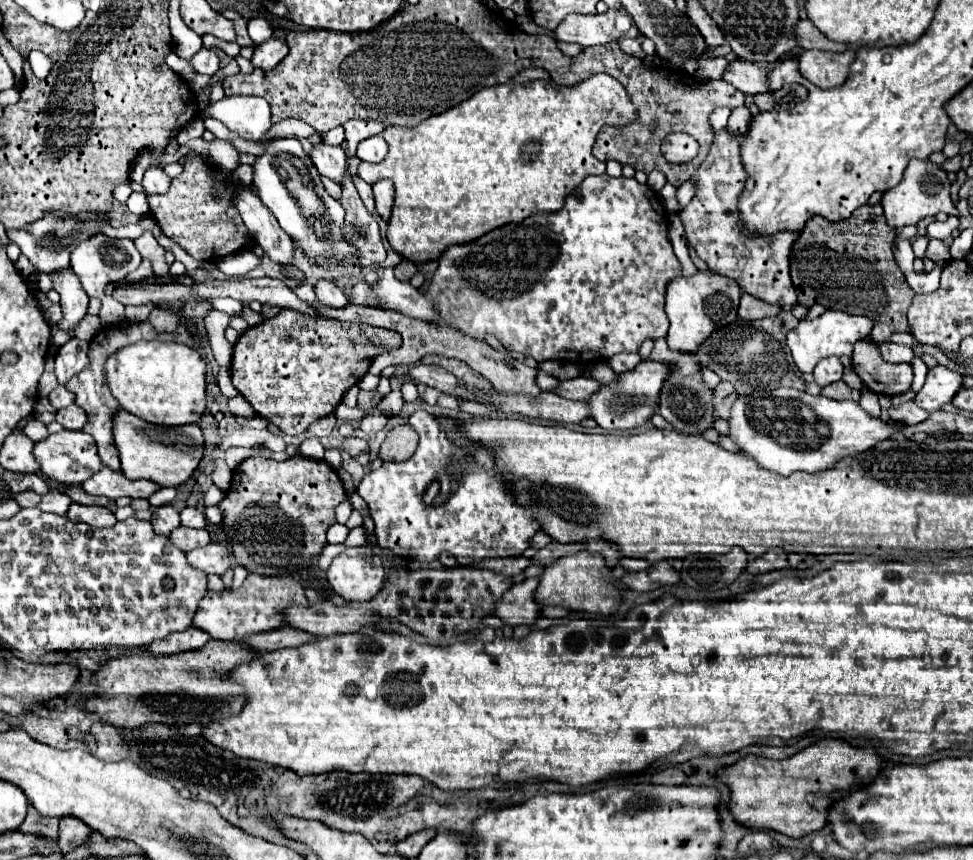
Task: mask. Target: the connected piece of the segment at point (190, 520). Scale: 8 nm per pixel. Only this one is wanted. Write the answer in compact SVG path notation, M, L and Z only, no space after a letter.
M184 508L180 516L182 516L182 526L188 526L188 528L206 528L208 524L206 516L198 508Z

